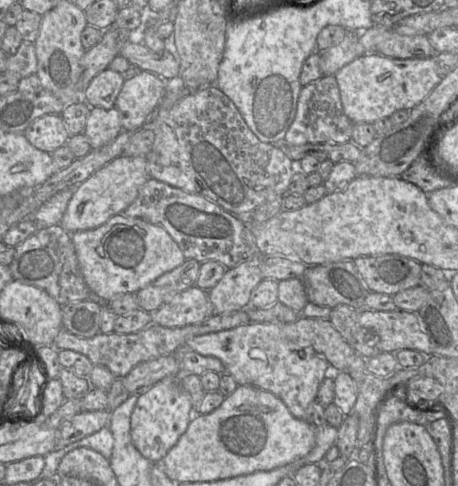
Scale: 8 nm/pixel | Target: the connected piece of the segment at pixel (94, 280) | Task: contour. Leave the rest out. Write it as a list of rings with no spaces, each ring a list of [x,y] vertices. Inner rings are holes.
[[[123,212],[112,216],[106,223],[95,229],[73,232],[71,238],[85,283],[103,302],[125,293],[137,293],[186,260],[177,243],[164,228],[141,218],[126,216]]]

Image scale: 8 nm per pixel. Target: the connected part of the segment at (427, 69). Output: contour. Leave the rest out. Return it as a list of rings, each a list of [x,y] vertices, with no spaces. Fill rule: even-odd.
[[[364,53],[334,74],[344,114],[355,123],[389,118],[402,109],[411,110],[440,83],[442,75],[433,57],[398,59],[379,53]]]

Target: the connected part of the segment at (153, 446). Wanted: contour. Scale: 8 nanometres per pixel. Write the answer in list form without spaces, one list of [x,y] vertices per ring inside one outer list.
[[[168,376],[138,396],[130,423],[134,446],[152,463],[161,462],[186,431],[193,417],[190,395],[182,388],[180,376]]]

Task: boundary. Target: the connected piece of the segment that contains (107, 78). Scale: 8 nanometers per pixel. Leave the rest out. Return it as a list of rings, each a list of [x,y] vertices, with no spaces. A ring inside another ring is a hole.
[[[107,68],[98,73],[90,82],[83,94],[83,100],[90,107],[111,109],[124,83],[120,72]]]

